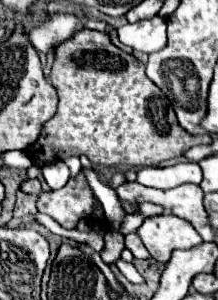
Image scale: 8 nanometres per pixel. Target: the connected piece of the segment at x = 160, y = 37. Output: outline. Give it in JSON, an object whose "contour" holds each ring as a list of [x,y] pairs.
{"contour":[[[152,17],[136,23],[126,23],[118,27],[118,39],[144,53],[154,53],[166,45],[166,21],[162,17]]]}

